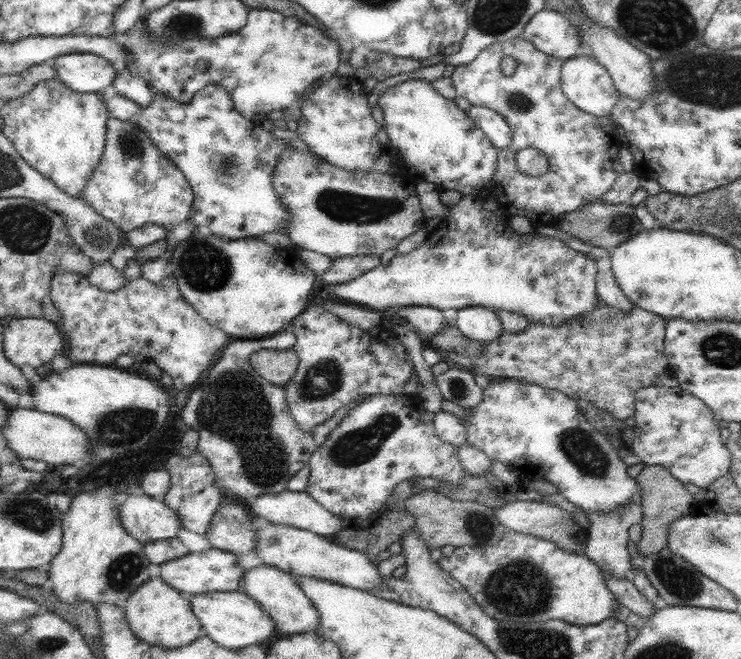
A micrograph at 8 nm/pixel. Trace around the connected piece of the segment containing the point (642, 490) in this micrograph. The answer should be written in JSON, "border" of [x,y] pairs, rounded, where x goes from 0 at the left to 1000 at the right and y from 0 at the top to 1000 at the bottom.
{"border":[[[870,707],[862,719],[860,719],[860,741],[862,741],[862,753],[865,753],[865,774],[868,774],[868,786],[865,786],[865,816],[860,822],[860,838],[865,844],[873,841],[887,841],[889,835],[895,835],[900,829],[900,810],[903,810],[903,795],[919,783],[924,783],[930,777],[930,771],[935,768],[935,750],[930,750],[922,737],[922,731],[916,731],[914,725],[908,725],[897,710],[889,707]]]}

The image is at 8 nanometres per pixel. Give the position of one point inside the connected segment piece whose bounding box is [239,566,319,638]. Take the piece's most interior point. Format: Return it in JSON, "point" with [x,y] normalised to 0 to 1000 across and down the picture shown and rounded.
{"point":[377,901]}

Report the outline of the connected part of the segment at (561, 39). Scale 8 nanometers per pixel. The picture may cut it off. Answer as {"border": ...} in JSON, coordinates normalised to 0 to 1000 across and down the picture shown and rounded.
{"border":[[[735,12],[725,18],[700,55],[717,64],[727,79],[749,85],[757,94],[781,85],[784,58],[779,42],[773,42],[768,30],[749,15]]]}

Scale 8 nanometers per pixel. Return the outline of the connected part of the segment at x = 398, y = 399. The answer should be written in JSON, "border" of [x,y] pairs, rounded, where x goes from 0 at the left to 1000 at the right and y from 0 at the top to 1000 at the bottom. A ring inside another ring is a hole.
{"border":[[[490,601],[484,613],[476,613],[466,634],[444,656],[441,668],[425,680],[425,686],[414,698],[417,728],[412,750],[417,750],[428,765],[433,765],[441,777],[460,786],[463,801],[474,801],[479,789],[498,786],[506,780],[528,753],[528,747],[547,728],[555,725],[576,725],[592,728],[606,737],[617,737],[625,725],[625,707],[619,704],[617,680],[592,668],[584,649],[584,628],[579,628],[568,607],[560,601]]]}

